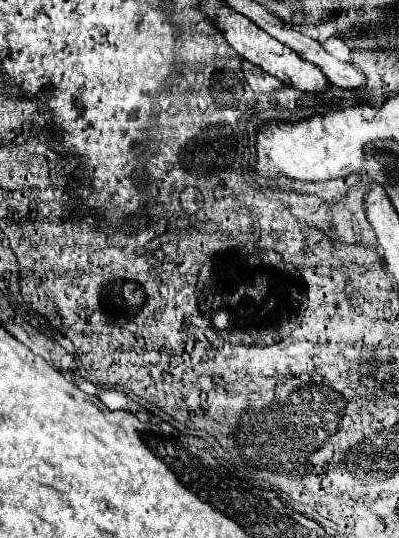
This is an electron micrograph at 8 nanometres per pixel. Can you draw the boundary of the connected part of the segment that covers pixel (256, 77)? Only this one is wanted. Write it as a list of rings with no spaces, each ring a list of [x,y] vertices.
[[[242,60],[242,72],[250,84],[250,88],[256,92],[256,94],[270,94],[274,90],[278,90],[278,84],[282,84],[282,80],[274,78],[272,74],[268,72],[262,72],[258,66],[252,66],[250,62]]]

